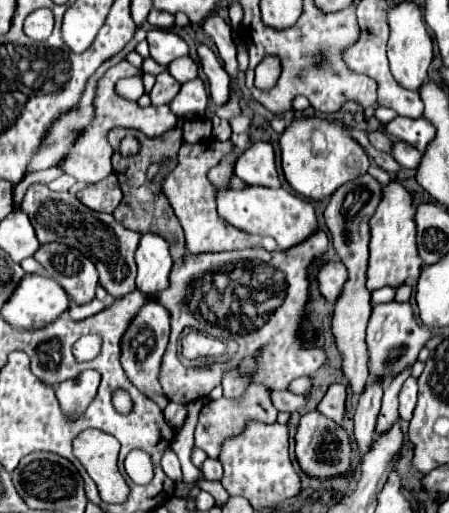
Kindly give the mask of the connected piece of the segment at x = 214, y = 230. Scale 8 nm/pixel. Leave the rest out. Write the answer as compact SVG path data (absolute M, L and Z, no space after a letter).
M218 139L200 141L196 145L182 143L178 151L176 167L162 179L162 193L168 197L182 229L186 235L186 249L190 253L202 253L202 251L232 251L232 249L246 249L246 247L266 247L268 251L276 249L276 241L270 237L256 237L248 235L230 223L226 223L216 213L216 201L214 201L214 187L210 185L206 173L218 165L218 161L234 147L230 141L222 143Z

